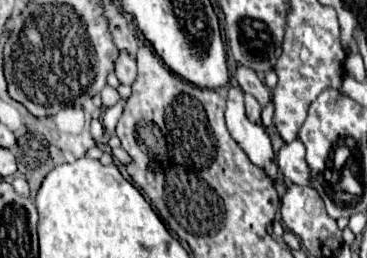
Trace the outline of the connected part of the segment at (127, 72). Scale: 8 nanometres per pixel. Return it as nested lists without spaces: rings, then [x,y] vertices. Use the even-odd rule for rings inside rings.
[[[120,53],[118,61],[116,61],[116,77],[120,79],[122,85],[132,85],[134,77],[136,77],[136,61],[130,59],[128,53]]]

